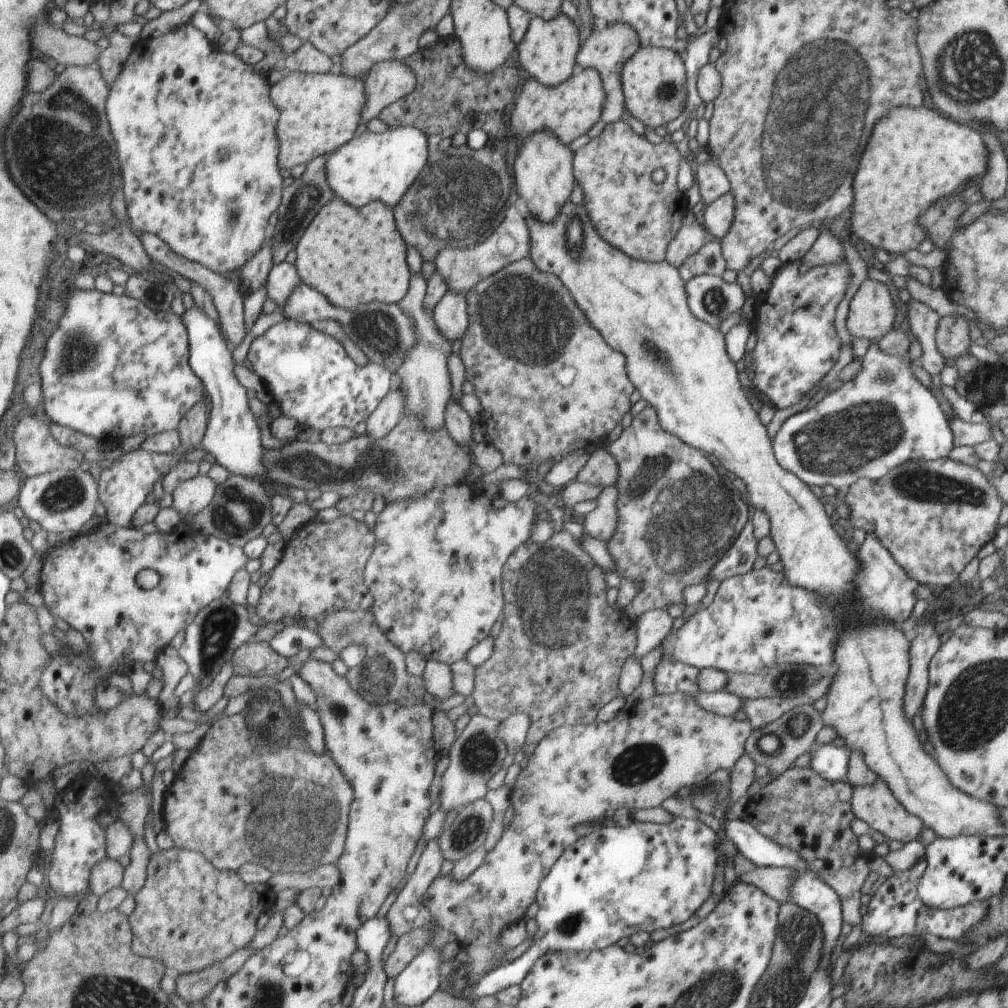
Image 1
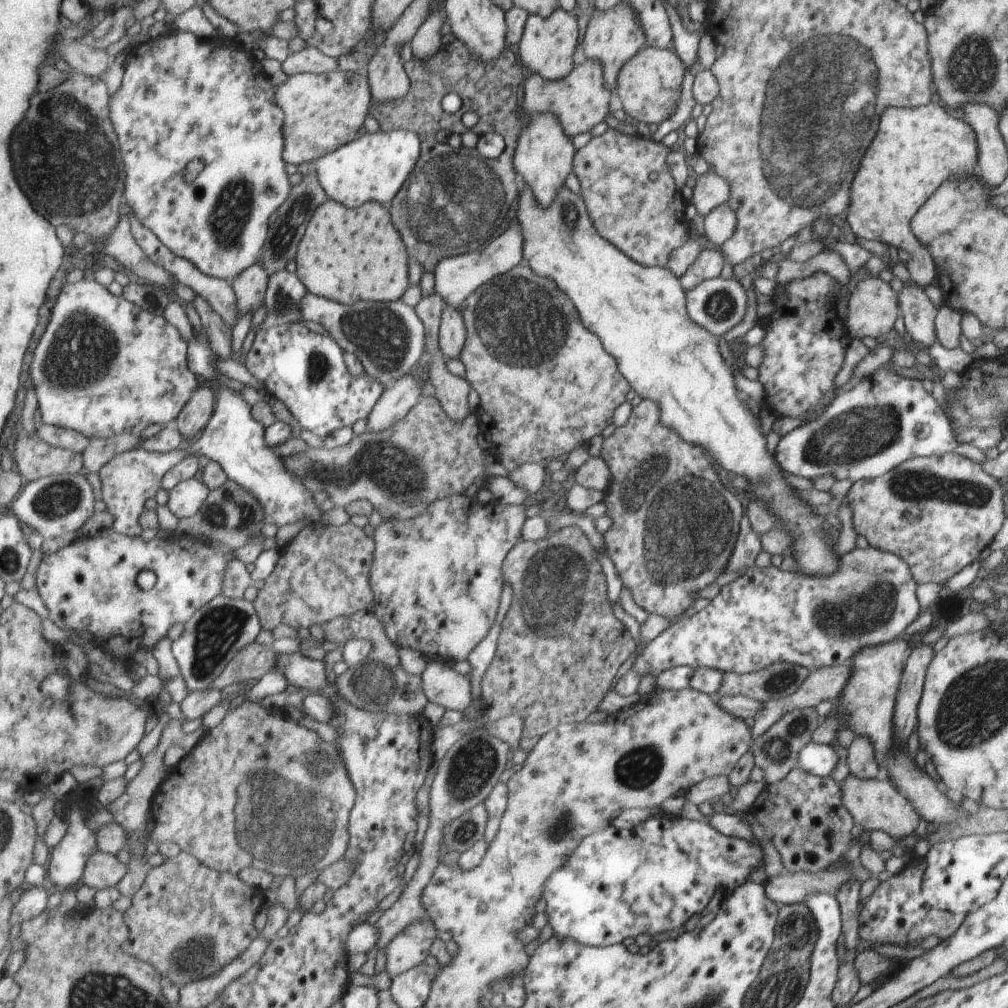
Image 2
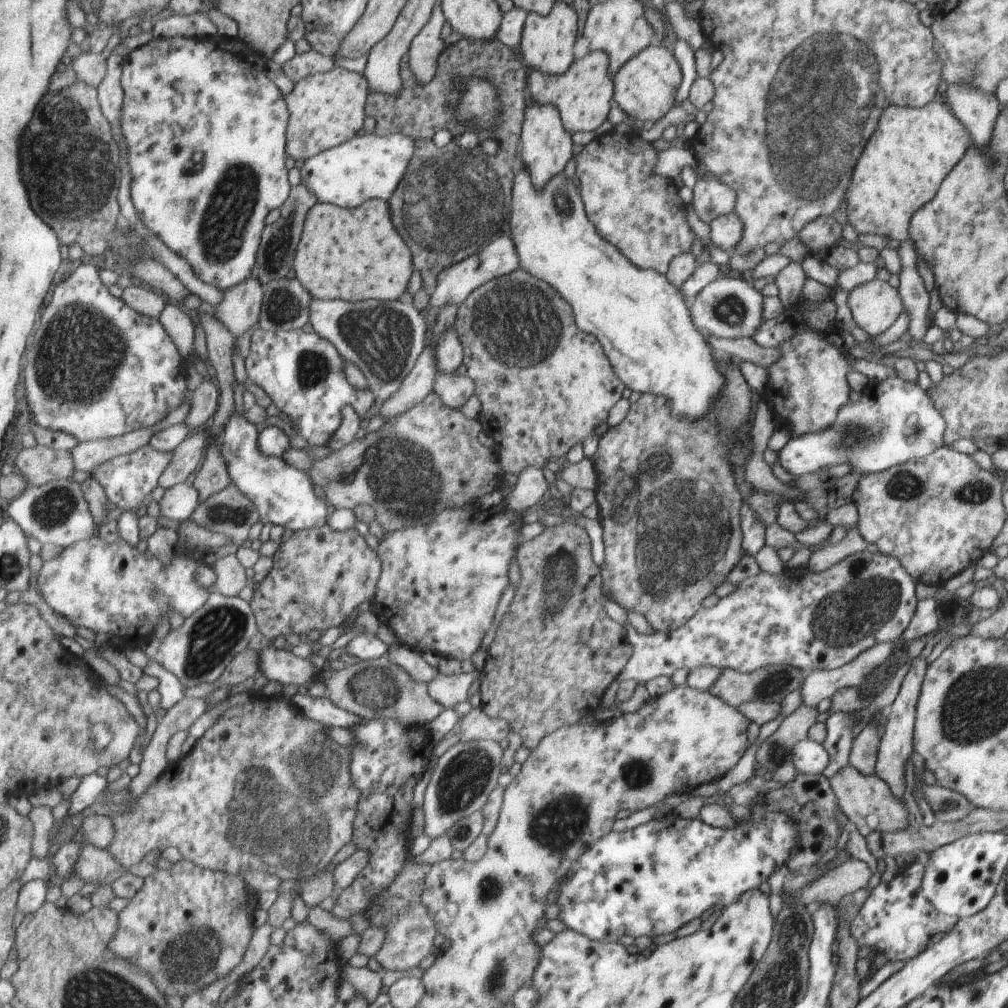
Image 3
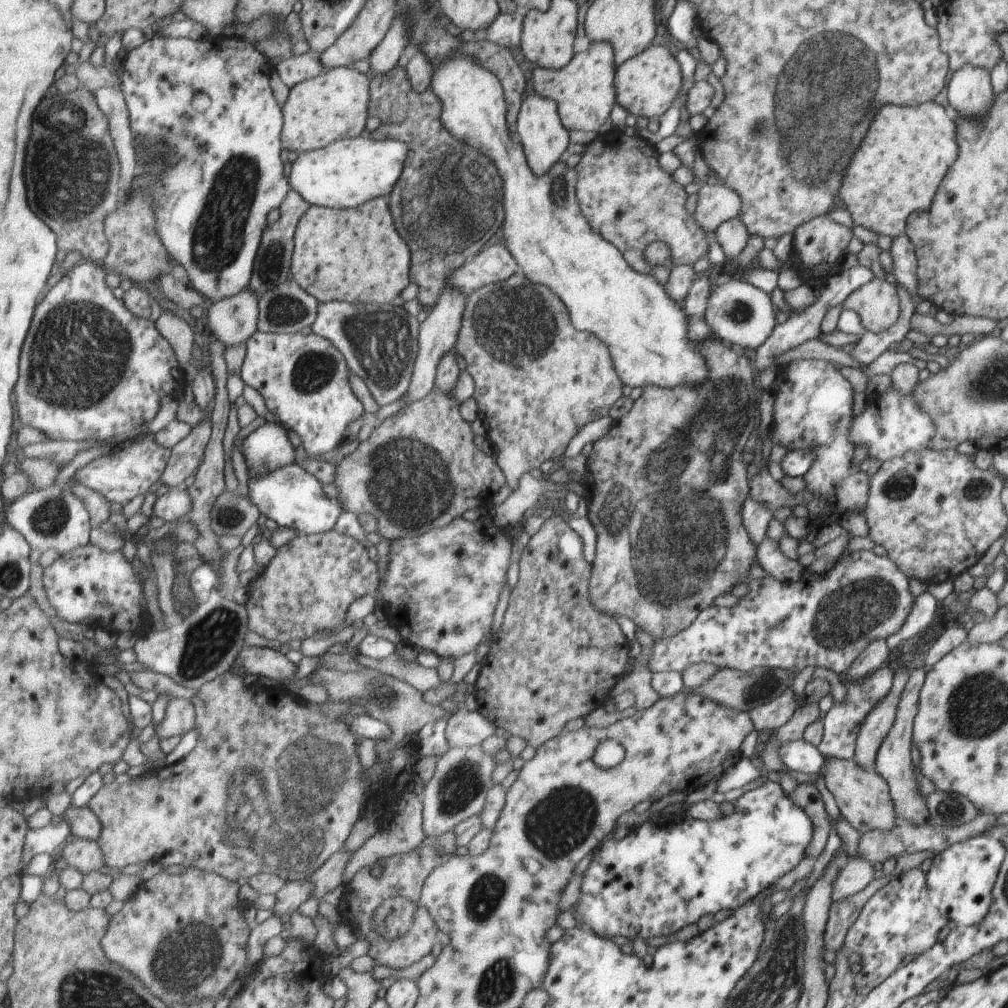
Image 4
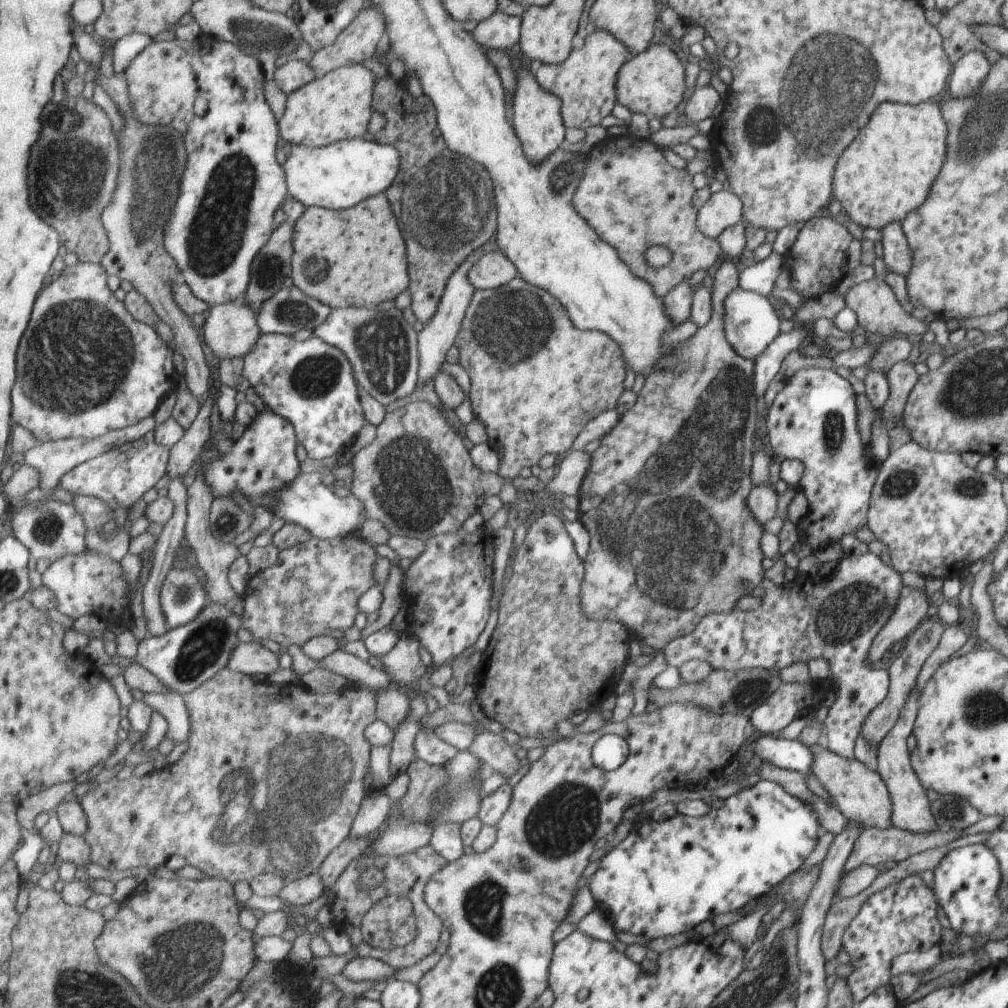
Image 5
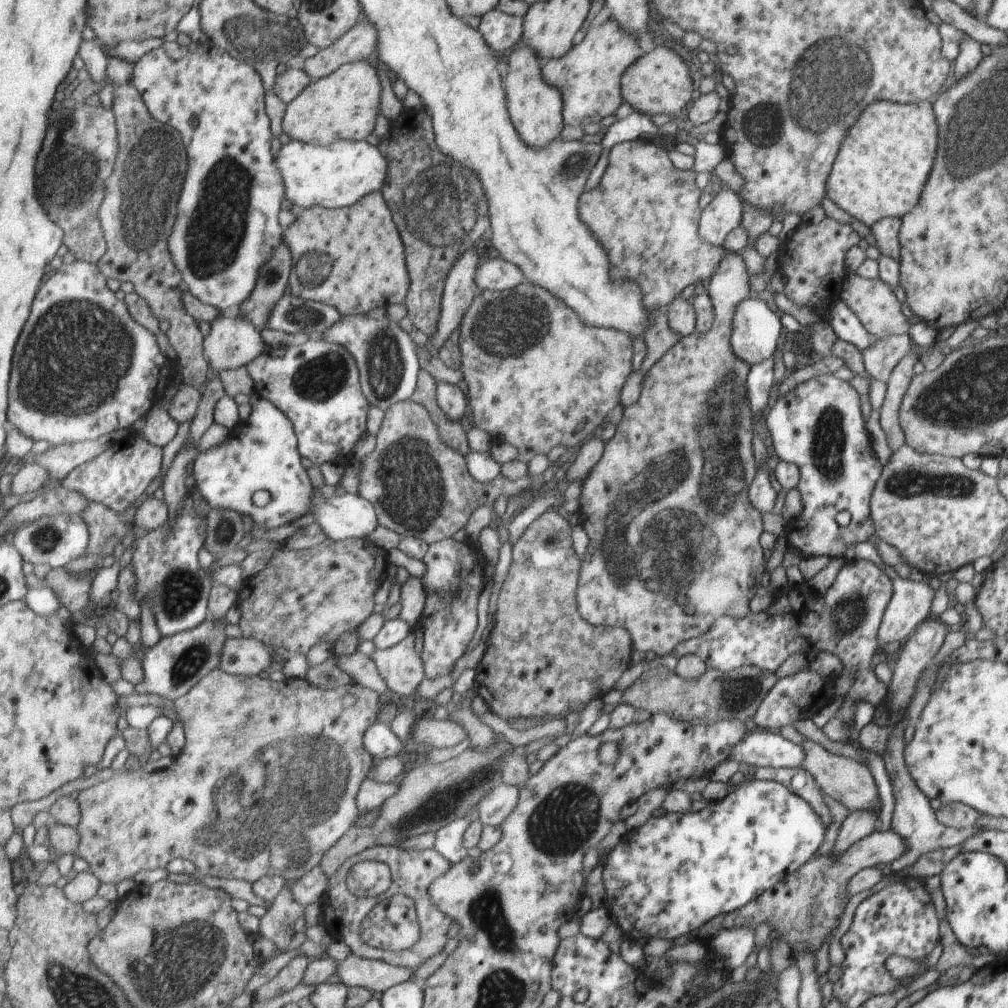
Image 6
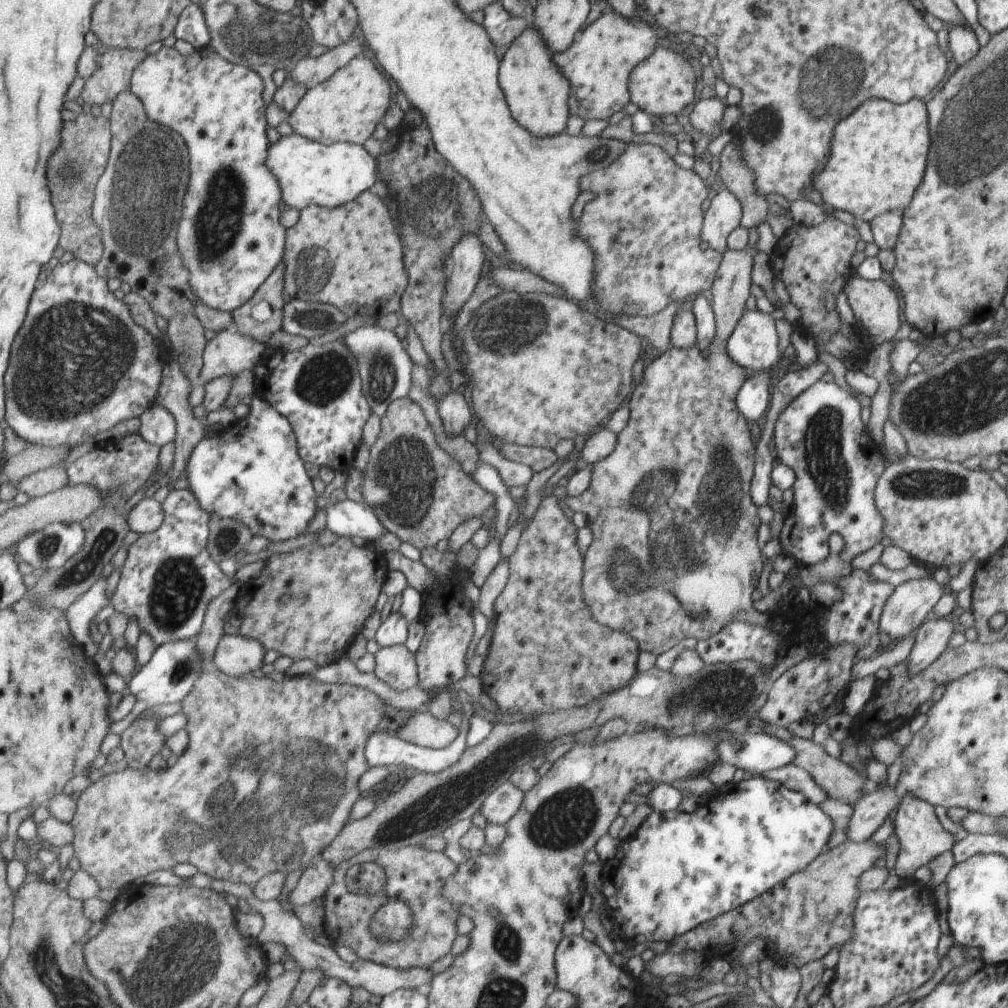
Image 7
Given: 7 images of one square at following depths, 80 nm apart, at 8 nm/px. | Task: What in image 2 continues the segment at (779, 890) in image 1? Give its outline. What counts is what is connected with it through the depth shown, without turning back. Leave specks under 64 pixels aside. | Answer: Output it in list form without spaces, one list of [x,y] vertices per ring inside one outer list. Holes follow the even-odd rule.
[[[855,861],[851,866],[843,866],[833,870],[833,872],[791,872],[782,870],[778,875],[765,876],[759,883],[763,888],[765,895],[775,902],[777,906],[785,904],[803,903],[803,898],[811,892],[825,892],[825,894],[834,894],[835,890],[845,884],[847,880],[859,880],[863,883],[868,880],[870,874],[865,868]]]

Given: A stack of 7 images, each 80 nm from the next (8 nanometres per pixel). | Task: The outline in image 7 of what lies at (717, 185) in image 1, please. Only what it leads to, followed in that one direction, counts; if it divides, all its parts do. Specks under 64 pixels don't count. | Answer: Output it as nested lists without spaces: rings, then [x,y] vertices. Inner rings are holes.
[[[724,189],[716,192],[705,211],[701,240],[711,250],[723,254],[727,250],[727,240],[734,228],[739,227],[741,207],[732,191]]]

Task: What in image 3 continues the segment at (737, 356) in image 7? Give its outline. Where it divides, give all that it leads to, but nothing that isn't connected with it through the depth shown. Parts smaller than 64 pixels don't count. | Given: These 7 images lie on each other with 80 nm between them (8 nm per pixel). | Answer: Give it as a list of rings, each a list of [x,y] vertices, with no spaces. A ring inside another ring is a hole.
[[[719,277],[706,284],[694,299],[689,300],[687,307],[696,327],[705,334],[724,339],[740,339],[753,337],[762,325],[761,300],[763,296],[751,287],[750,281]]]

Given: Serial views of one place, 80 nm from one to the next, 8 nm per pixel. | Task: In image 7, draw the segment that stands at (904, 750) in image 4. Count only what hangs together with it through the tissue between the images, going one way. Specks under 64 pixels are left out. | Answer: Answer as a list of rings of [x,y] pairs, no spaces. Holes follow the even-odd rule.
[[[906,795],[897,806],[892,820],[892,829],[901,849],[893,865],[893,872],[900,880],[908,880],[917,868],[926,866],[935,856],[939,856],[941,852],[952,848],[951,834],[943,830],[939,820],[935,817],[935,813],[933,813],[933,807],[911,795]]]

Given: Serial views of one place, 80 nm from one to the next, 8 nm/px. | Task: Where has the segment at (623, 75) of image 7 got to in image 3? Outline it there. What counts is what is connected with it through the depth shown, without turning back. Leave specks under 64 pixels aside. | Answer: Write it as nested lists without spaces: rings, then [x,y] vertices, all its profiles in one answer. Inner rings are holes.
[[[602,50],[587,51],[583,58],[573,61],[561,74],[547,74],[532,70],[528,77],[528,88],[533,102],[552,104],[561,114],[564,129],[572,132],[591,132],[607,118],[611,100],[611,78],[609,78],[608,54]]]

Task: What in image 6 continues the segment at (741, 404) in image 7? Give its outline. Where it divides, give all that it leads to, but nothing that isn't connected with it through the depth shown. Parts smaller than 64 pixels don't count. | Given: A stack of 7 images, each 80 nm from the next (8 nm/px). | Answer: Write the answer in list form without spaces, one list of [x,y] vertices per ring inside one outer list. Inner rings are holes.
[[[768,358],[760,364],[753,365],[749,370],[747,382],[747,396],[749,410],[754,416],[761,412],[769,398],[769,388],[773,384],[772,358]]]

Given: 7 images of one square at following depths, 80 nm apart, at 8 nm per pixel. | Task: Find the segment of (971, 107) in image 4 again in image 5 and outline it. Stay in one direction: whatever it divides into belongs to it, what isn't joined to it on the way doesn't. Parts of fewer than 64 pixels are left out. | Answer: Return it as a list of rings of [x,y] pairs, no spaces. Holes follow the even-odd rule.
[[[970,50],[962,54],[959,60],[953,63],[947,90],[949,97],[966,97],[976,93],[977,88],[983,88],[989,65],[981,51]]]

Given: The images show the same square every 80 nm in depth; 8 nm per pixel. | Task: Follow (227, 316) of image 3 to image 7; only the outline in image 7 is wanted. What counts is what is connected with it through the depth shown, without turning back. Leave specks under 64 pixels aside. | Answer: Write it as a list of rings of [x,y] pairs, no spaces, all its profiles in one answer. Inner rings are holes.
[[[224,330],[208,342],[204,352],[204,365],[200,372],[200,384],[225,375],[254,371],[265,354],[266,346],[235,330]]]

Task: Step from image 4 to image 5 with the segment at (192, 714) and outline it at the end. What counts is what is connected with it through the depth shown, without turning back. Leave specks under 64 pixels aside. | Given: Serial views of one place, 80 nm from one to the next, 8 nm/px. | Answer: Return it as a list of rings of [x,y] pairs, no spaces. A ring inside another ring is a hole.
[[[144,692],[141,701],[160,712],[169,723],[168,738],[173,744],[190,740],[190,714],[183,696],[173,692]]]

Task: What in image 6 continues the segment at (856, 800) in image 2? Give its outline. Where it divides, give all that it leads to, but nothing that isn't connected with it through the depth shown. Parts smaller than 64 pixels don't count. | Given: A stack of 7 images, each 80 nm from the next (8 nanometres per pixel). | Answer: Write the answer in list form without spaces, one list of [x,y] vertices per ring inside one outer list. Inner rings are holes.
[[[808,739],[802,741],[799,746],[802,748],[803,758],[800,768],[806,770],[814,780],[821,794],[840,802],[848,812],[870,810],[872,813],[879,813],[879,799],[876,794],[876,787],[867,767],[845,756],[832,754],[823,749],[819,743]]]

